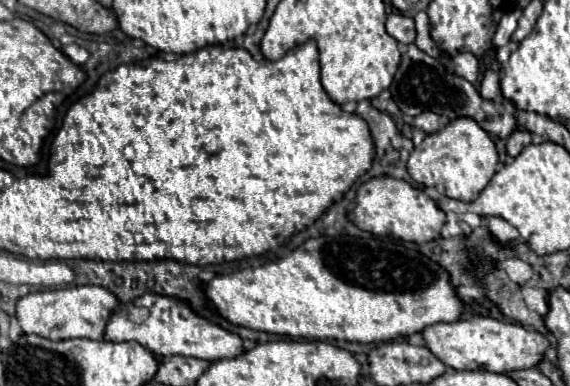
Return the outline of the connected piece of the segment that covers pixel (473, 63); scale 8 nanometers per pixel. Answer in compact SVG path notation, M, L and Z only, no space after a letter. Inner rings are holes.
M458 53L456 57L452 57L452 61L454 61L460 77L466 77L470 83L477 83L479 65L472 53Z

